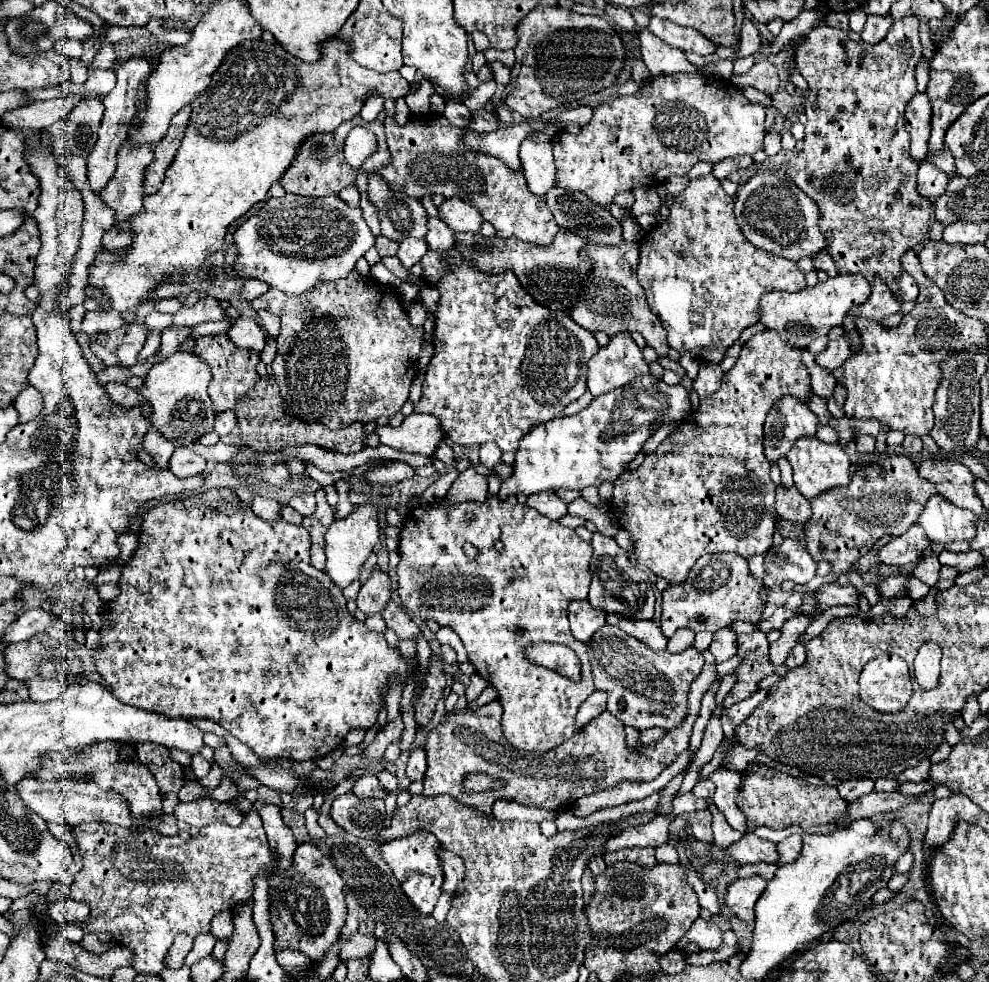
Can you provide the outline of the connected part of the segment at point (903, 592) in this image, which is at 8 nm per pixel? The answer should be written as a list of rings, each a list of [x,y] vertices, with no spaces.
[[[893,574],[889,578],[885,578],[883,582],[879,582],[879,590],[883,598],[893,598],[893,596],[909,596],[909,588],[907,588],[909,576],[905,574]]]

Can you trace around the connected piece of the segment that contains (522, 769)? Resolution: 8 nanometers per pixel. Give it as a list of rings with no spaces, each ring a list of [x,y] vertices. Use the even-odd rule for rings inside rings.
[[[705,664],[701,674],[695,678],[695,682],[689,690],[687,696],[689,709],[685,722],[681,726],[677,726],[677,730],[671,730],[661,742],[649,744],[649,746],[636,751],[629,750],[625,743],[624,725],[617,718],[613,718],[606,710],[599,714],[593,722],[589,722],[589,726],[583,732],[577,732],[571,740],[563,742],[559,748],[553,748],[545,754],[521,754],[521,750],[517,752],[509,746],[507,738],[501,732],[501,702],[493,700],[485,706],[471,704],[465,710],[459,710],[459,712],[451,714],[449,718],[445,718],[437,728],[433,728],[427,734],[425,752],[427,752],[429,768],[427,768],[425,778],[423,778],[423,794],[427,798],[435,798],[439,794],[449,794],[449,796],[477,808],[483,814],[491,814],[491,804],[499,798],[507,798],[507,800],[515,800],[515,802],[525,804],[525,806],[535,806],[535,808],[545,808],[545,810],[557,812],[561,808],[567,808],[569,800],[573,804],[585,794],[593,794],[595,790],[613,788],[623,780],[627,780],[627,782],[649,782],[649,780],[657,778],[661,774],[661,770],[667,768],[687,748],[687,735],[692,734],[693,724],[699,715],[699,708],[701,708],[701,698],[705,696],[705,692],[709,690],[709,686],[715,680],[717,680],[715,666]],[[469,774],[489,774],[489,776],[501,780],[503,786],[501,786],[501,790],[487,790],[487,792],[481,792],[481,794],[465,794],[463,782]]]

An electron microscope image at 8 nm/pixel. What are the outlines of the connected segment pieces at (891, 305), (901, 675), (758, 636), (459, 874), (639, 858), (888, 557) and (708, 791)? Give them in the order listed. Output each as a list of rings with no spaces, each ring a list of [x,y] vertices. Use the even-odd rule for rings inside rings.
[[[879,280],[873,284],[871,296],[867,298],[867,302],[862,305],[854,307],[844,320],[844,332],[851,334],[851,348],[855,348],[855,352],[861,348],[861,340],[859,334],[855,330],[855,320],[859,317],[873,319],[873,321],[881,321],[887,318],[889,314],[895,314],[899,310],[899,302],[893,298],[891,292],[885,292],[887,286],[881,284]]]
[[[879,656],[865,664],[859,678],[861,698],[877,712],[901,712],[913,696],[907,662],[899,656]]]
[[[765,632],[737,634],[737,654],[739,666],[733,672],[737,676],[735,686],[723,700],[723,708],[733,706],[739,700],[753,696],[759,690],[759,682],[773,674],[773,662],[769,658],[769,642]]]
[[[443,850],[441,852],[441,860],[443,860],[443,872],[445,872],[445,884],[443,884],[443,890],[453,894],[457,884],[461,882],[461,878],[465,876],[465,864],[461,862],[461,856],[449,852],[449,850]]]
[[[627,848],[627,850],[619,850],[613,854],[607,854],[605,864],[611,866],[613,862],[619,860],[627,860],[627,862],[637,862],[639,866],[655,866],[655,848]]]
[[[913,524],[905,534],[891,538],[879,550],[879,558],[883,564],[889,566],[909,566],[915,564],[915,558],[921,558],[923,550],[929,544],[931,540],[925,538],[925,532],[919,528],[919,524]]]
[[[701,780],[695,784],[695,788],[691,792],[695,798],[711,798],[715,794],[715,784],[711,780]]]

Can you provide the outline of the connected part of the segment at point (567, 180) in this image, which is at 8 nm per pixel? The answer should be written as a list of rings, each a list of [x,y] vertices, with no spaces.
[[[705,74],[657,76],[651,78],[635,96],[621,96],[599,104],[591,122],[583,126],[579,136],[563,132],[553,138],[557,182],[569,190],[581,190],[593,202],[605,206],[613,202],[617,192],[657,186],[671,174],[685,176],[697,162],[715,164],[737,154],[753,156],[763,150],[765,116],[767,110],[763,104],[749,102],[737,86],[723,78],[707,78]]]

